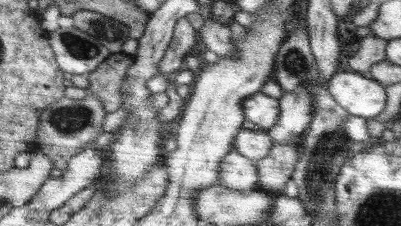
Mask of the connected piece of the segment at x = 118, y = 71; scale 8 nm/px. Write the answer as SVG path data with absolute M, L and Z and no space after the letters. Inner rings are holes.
M112 53L96 70L87 74L87 92L96 95L103 102L104 112L110 113L120 108L120 89L126 70L133 64L135 57L124 53Z

